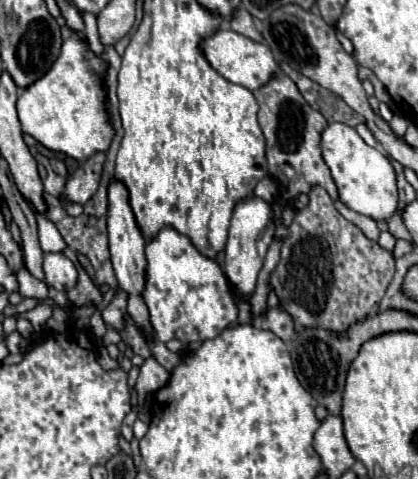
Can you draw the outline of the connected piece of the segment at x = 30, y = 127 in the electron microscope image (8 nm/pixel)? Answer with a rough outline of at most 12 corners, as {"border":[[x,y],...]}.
{"border":[[75,31],[21,91],[23,133],[85,161],[115,137],[109,63]]}

